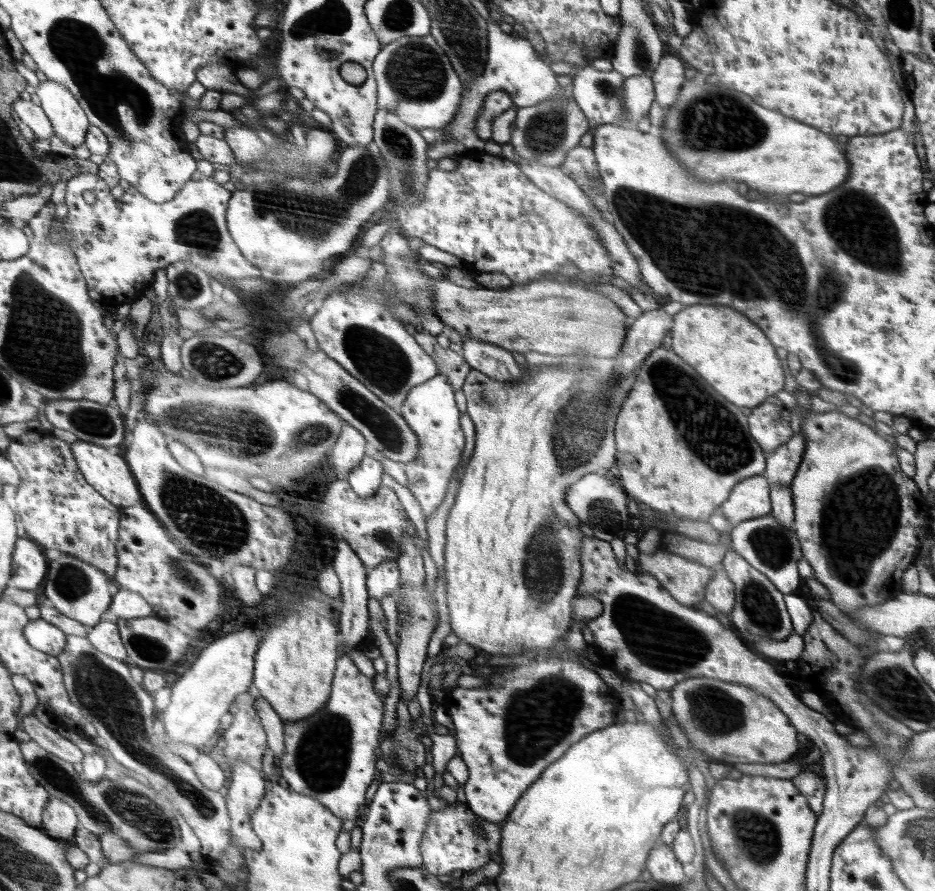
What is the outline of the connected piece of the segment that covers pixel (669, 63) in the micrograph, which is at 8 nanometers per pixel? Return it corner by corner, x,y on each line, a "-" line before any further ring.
668,50
652,73
655,101
662,108
667,109
676,102
677,94
686,81
684,78
686,67
675,52

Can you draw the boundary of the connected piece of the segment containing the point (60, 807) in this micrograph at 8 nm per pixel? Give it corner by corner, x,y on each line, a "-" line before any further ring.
52,795
42,828
54,838
73,843
80,826
80,818
74,808

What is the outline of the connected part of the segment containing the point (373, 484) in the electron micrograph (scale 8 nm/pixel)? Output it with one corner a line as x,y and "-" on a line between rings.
368,453
365,458
362,458
361,464
345,479
353,487
356,495
369,497
381,487
380,482
383,473
384,470
382,470
380,461
374,460
371,454

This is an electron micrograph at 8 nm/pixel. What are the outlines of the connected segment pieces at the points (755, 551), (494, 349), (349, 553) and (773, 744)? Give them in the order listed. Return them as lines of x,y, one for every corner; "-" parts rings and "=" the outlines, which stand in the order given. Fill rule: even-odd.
771,514
751,518
736,525
730,532
732,551
739,554
750,566
765,574
782,594
795,593
803,578
798,573
798,561
803,557
795,530
790,531
=
464,338
460,350
466,362
498,382
516,382
523,378
523,369
514,361
511,351
490,342
=
338,538
338,546
336,556
333,561
333,567
341,582
341,604
338,609
338,624
340,625
340,632
344,636
344,644
348,648
360,649
364,638
369,634
369,621
371,616
367,609
369,594
367,593
367,574
365,566
362,565
361,560
355,555
352,547
348,546
342,538
=
707,677
690,678
670,690
673,718
687,736
689,742
714,761
731,765
772,763
786,761
798,750
796,727
788,715
780,710
766,695
753,688

